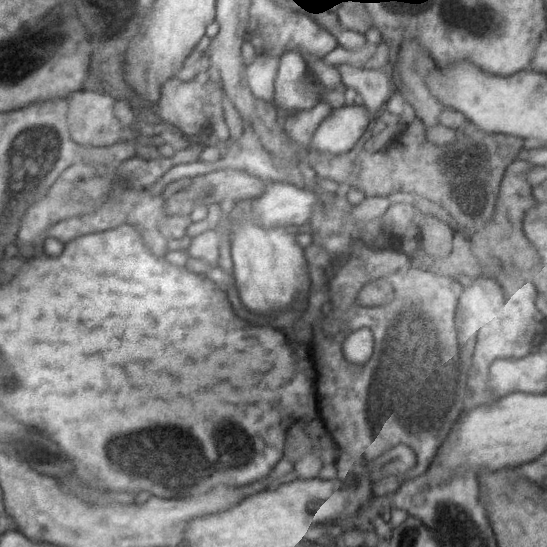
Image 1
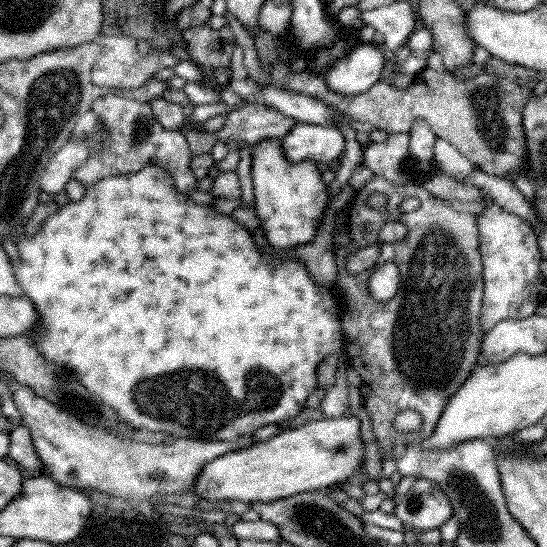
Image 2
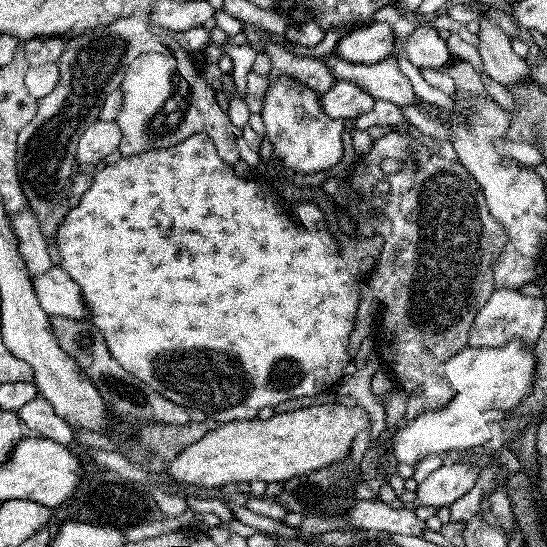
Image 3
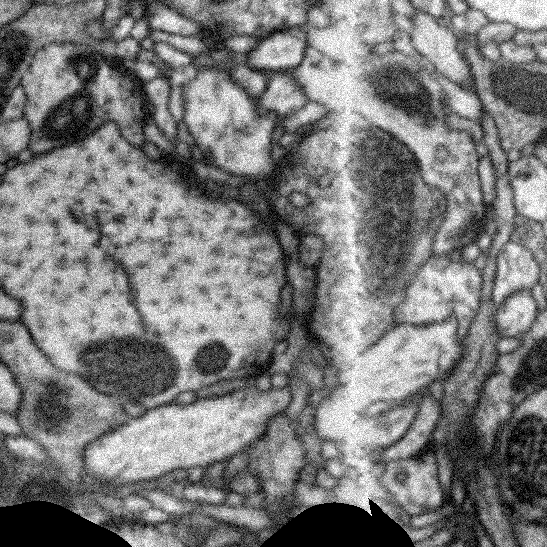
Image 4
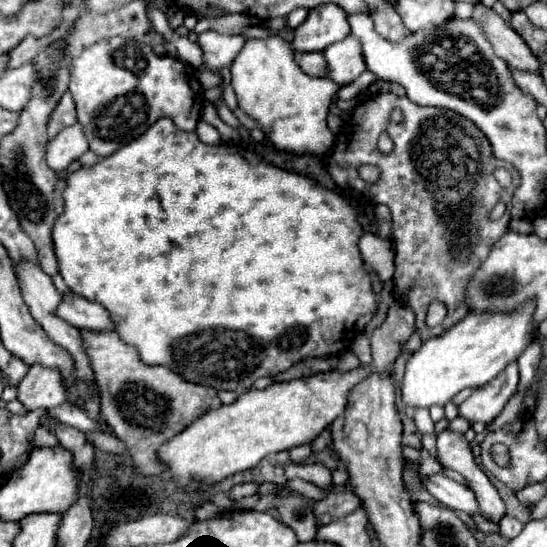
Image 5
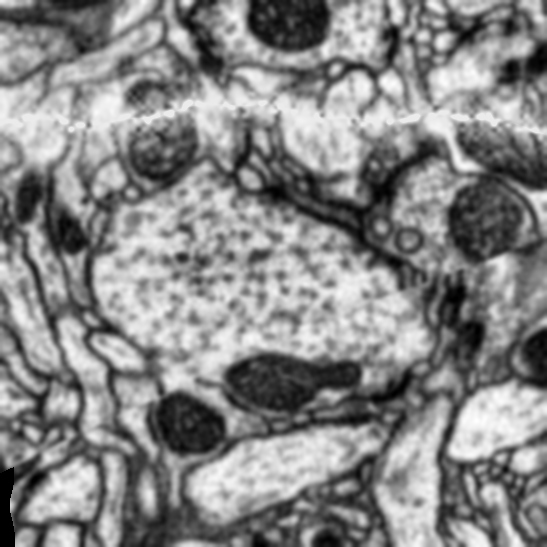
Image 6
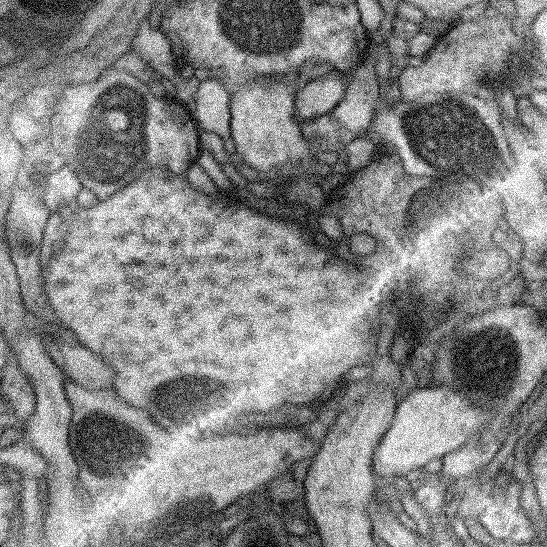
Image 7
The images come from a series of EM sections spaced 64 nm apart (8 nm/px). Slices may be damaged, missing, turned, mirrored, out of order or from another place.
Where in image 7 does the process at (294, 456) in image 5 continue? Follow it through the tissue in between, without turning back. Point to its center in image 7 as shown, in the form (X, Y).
(287, 489)

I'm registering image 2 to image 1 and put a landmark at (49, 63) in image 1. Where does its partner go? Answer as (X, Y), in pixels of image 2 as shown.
(67, 7)

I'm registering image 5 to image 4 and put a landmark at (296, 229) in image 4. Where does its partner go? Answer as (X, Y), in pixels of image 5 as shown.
(363, 200)

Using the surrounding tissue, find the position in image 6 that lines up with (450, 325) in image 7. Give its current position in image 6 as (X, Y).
(516, 320)

